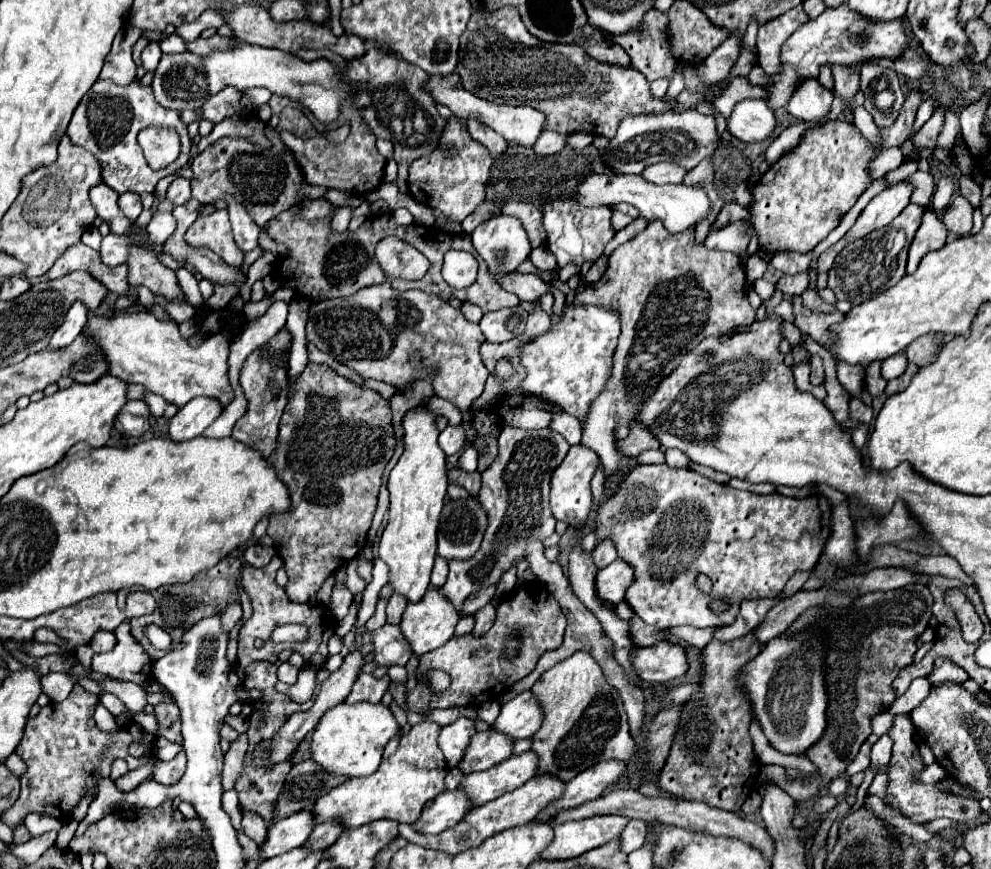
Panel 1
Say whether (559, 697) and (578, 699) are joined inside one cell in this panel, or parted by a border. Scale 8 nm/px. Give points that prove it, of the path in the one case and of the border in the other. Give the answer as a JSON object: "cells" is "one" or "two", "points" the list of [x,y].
{"cells":"one","points":[[568,699]]}

